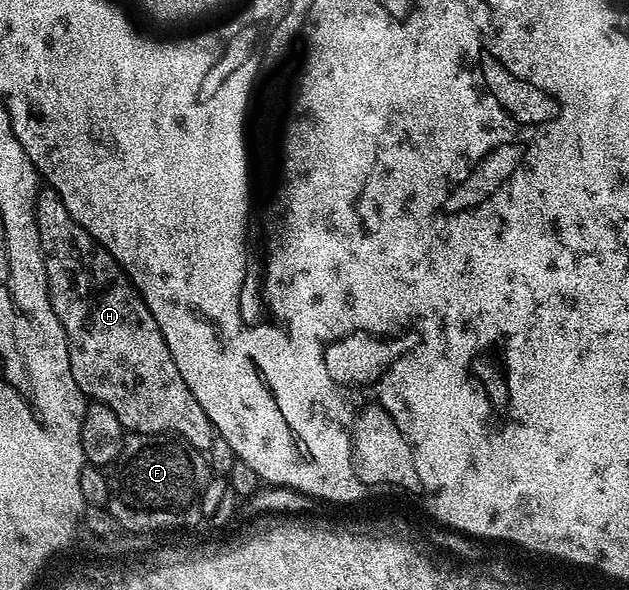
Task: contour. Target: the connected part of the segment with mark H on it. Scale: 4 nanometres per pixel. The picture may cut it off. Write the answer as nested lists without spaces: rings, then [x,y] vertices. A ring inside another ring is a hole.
[[[43,186],[43,189],[39,192],[39,197],[37,197],[36,200],[34,197],[33,225],[39,235],[41,250],[43,251],[43,261],[45,262],[45,270],[47,271],[49,302],[53,306],[53,314],[57,318],[57,322],[61,322],[61,326],[67,335],[69,366],[71,367],[71,373],[77,382],[79,391],[83,393],[84,397],[90,398],[92,401],[109,406],[109,410],[113,410],[113,414],[117,414],[117,418],[128,433],[162,432],[164,434],[178,434],[191,445],[192,449],[210,449],[213,439],[212,422],[205,414],[205,410],[201,410],[201,402],[197,402],[197,398],[193,398],[189,386],[185,386],[185,378],[181,378],[181,370],[177,370],[177,362],[173,362],[173,354],[169,354],[169,346],[165,342],[165,338],[161,334],[161,330],[149,310],[149,306],[145,306],[145,302],[139,297],[139,291],[137,291],[134,284],[131,283],[131,277],[128,276],[127,273],[123,271],[123,267],[121,267],[106,250],[96,244],[90,234],[73,219],[67,207],[63,205],[63,199],[61,199],[58,192],[50,186]]]

